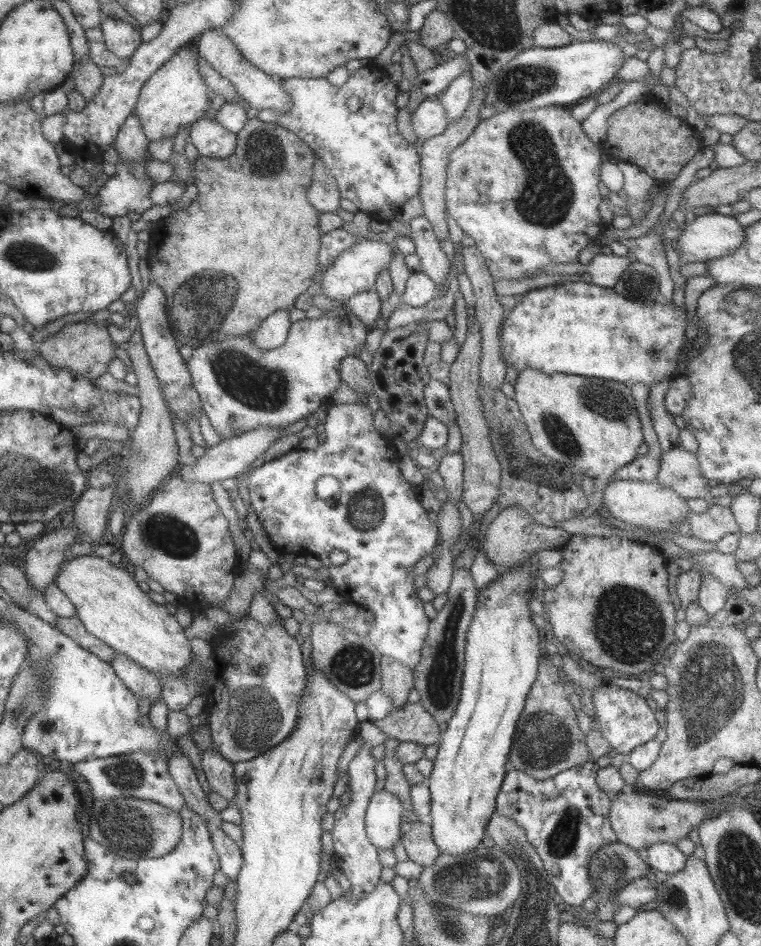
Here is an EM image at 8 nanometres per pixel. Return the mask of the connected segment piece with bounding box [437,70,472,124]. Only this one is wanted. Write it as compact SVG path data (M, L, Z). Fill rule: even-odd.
M470 71L461 72L437 97L438 102L445 110L445 114L447 114L448 124L455 122L461 116L461 112L465 112L465 108L471 101L471 84Z

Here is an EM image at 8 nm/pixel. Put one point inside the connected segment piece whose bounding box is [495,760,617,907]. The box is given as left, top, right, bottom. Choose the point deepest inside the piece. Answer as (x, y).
(565, 818)

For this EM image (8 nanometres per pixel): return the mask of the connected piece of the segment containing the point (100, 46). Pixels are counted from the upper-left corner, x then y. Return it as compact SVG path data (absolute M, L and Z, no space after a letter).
M99 26L85 29L84 33L89 48L89 59L99 67L103 76L119 74L125 71L129 58L117 58L106 49Z

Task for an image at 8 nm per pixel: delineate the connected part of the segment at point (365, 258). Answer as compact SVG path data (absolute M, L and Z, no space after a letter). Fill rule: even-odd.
M361 240L355 242L349 248L343 250L337 258L333 260L333 264L329 265L323 272L321 281L321 295L331 299L331 301L342 302L343 304L358 292L363 292L373 288L374 280L377 275L383 271L383 268L388 267L393 253L396 248L393 242L387 244L380 240Z

